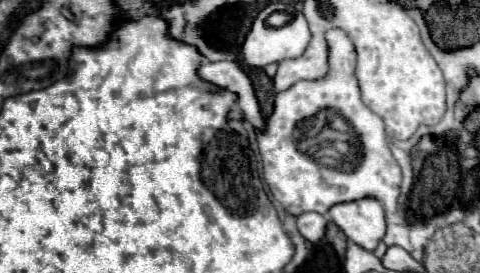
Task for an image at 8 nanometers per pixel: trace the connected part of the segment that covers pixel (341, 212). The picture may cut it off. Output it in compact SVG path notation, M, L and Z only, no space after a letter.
M365 198L335 204L327 216L345 232L349 240L365 250L375 250L385 236L385 214L381 200Z

